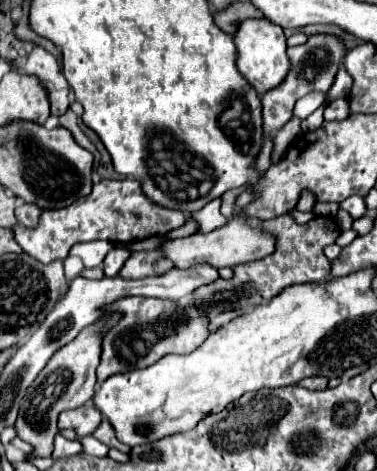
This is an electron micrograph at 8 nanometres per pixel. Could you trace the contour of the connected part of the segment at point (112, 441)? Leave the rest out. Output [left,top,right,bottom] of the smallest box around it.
[94,418,130,452]

